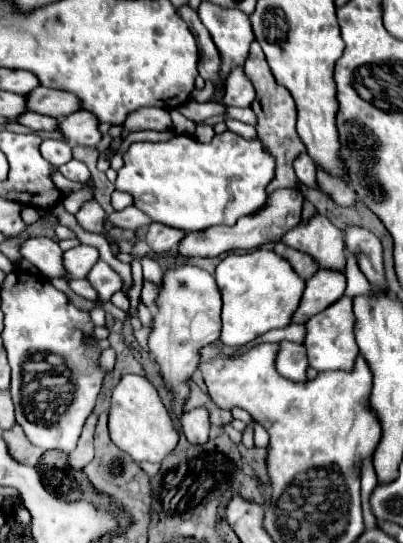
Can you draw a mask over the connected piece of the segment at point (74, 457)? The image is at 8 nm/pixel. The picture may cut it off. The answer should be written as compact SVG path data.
M90 415L84 423L80 441L76 445L76 449L68 455L68 465L72 469L82 469L84 465L88 465L88 461L94 457L94 447L92 447L92 439L94 439L94 427L96 427L96 415Z

